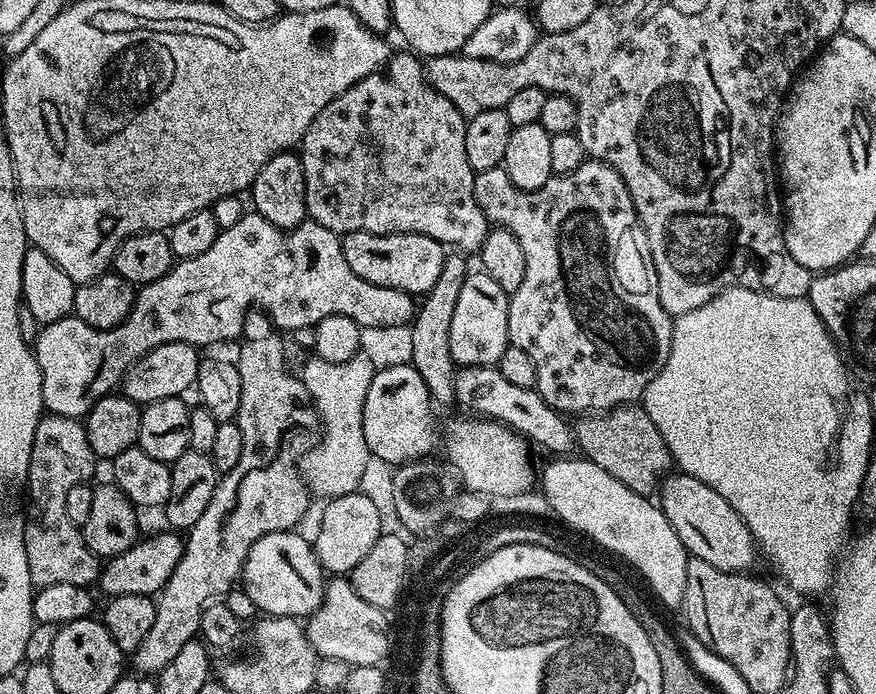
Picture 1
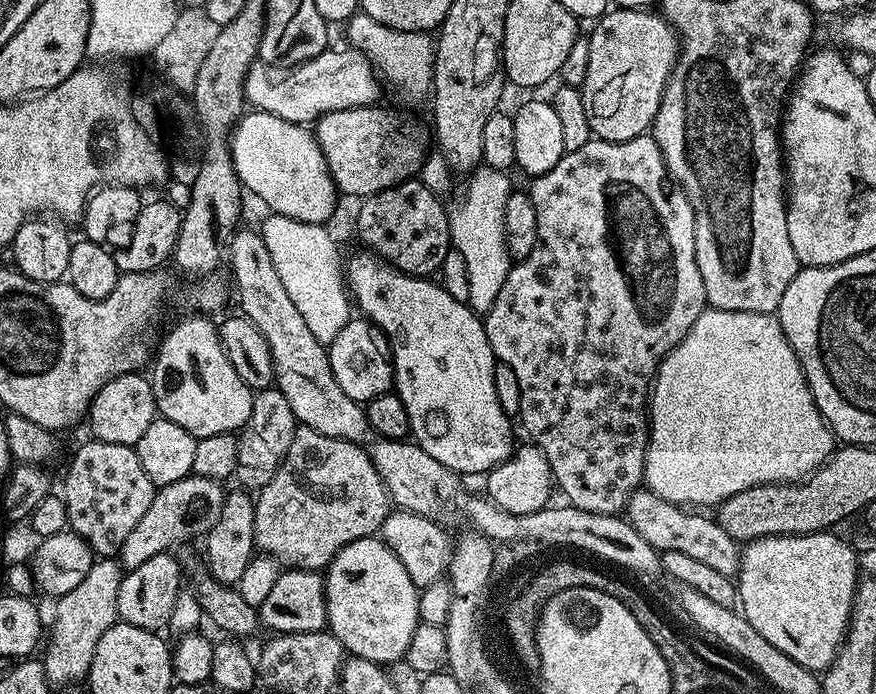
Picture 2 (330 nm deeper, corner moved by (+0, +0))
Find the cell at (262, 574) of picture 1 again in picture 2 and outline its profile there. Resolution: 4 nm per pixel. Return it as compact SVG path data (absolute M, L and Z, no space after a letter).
M367 536L366 538L358 538L354 542L350 542L346 546L342 546L342 550L338 550L334 554L332 561L328 563L324 577L324 597L326 598L326 614L328 615L327 631L338 638L338 642L342 642L345 653L353 656L361 656L363 659L369 659L381 666L387 666L396 660L405 659L408 655L408 647L410 646L410 638L414 638L416 627L420 625L420 594L414 582L410 582L410 574L406 574L406 568L402 566L402 562L398 562L398 558L392 550L384 545L383 540L376 536Z

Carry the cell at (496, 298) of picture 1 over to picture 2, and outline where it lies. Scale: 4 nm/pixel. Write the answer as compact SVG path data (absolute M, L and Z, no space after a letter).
M349 320L346 326L342 326L338 338L334 338L334 342L327 345L327 350L334 382L342 386L346 398L367 402L393 391L392 350L388 347L388 340L383 332L371 320Z

